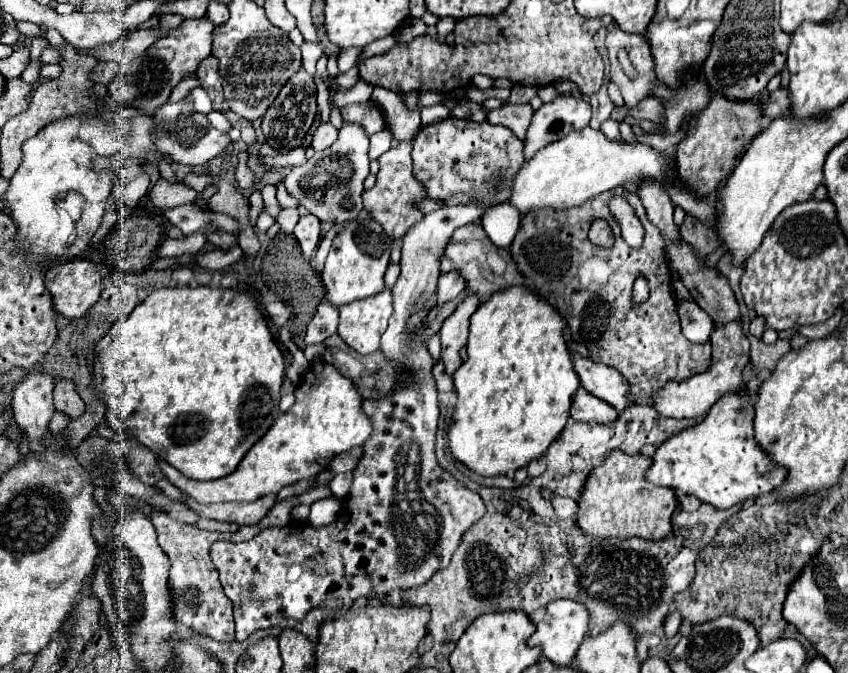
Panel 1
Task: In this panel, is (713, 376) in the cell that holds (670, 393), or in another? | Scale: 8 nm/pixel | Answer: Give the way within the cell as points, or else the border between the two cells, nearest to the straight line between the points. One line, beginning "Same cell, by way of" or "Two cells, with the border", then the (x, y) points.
Same cell, by way of (693, 391)

